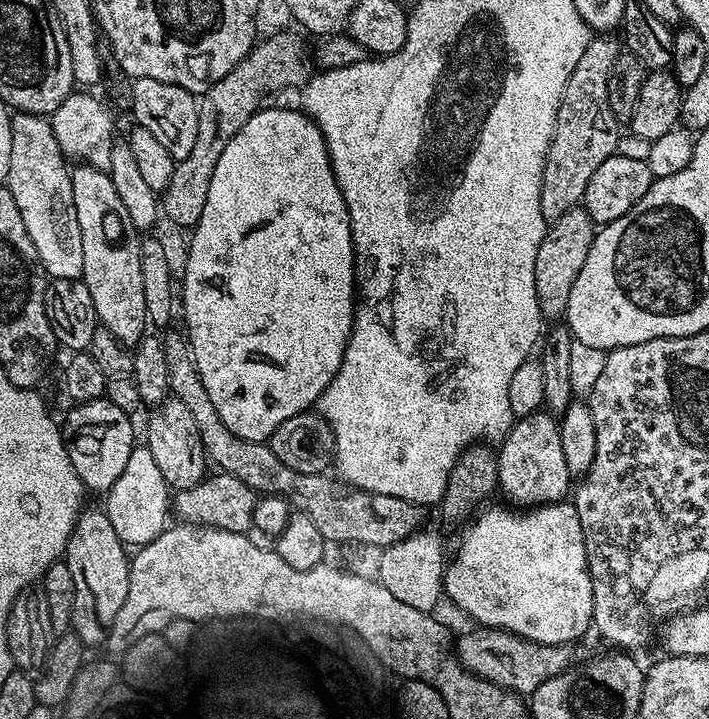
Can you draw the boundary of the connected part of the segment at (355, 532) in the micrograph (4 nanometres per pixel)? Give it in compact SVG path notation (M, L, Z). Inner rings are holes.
M169 331L163 337L164 350L166 352L166 366L170 369L170 392L175 399L190 409L190 415L194 418L194 426L198 426L202 446L204 447L205 457L217 464L220 472L229 472L234 478L246 482L257 494L264 496L278 496L281 500L287 502L296 512L304 512L316 523L318 530L322 530L325 541L336 544L373 544L377 550L389 548L391 544L402 542L406 538L418 531L421 527L420 512L421 505L413 502L411 499L402 496L383 496L381 492L364 492L361 488L354 488L351 484L345 484L339 479L333 478L328 474L298 474L298 470L290 470L286 462L278 462L267 443L254 440L243 440L230 430L226 430L226 422L218 418L218 410L214 410L214 402L210 402L210 394L206 394L206 386L202 386L200 375L196 369L196 363L192 357L192 351L183 335Z

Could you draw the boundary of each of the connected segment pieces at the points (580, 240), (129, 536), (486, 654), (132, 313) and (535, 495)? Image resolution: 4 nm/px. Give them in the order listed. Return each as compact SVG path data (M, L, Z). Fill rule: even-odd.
M583 206L566 210L562 218L551 221L547 225L542 246L538 246L538 254L534 258L534 290L538 294L538 306L541 317L548 322L565 315L570 302L570 290L574 290L574 281L578 278L578 270L586 263L586 254L590 254L590 246L594 242L597 225L593 224L590 214Z
M146 446L133 447L130 459L127 460L126 467L118 477L118 482L110 486L103 500L102 507L104 513L110 518L110 526L114 526L118 538L124 541L125 545L148 544L169 527L170 489L166 478L162 478L157 464L154 463L154 457L150 455L150 450Z
M483 626L475 629L477 632L468 632L460 641L455 641L454 655L461 664L470 672L476 673L484 680L491 680L493 684L509 689L517 694L531 694L542 686L550 678L565 672L567 668L577 663L576 644L539 644L533 640L527 640L521 636L515 636L513 632L504 632L500 628L485 628Z
M83 162L71 169L78 230L82 230L82 277L90 298L94 298L97 321L126 346L135 346L145 335L146 294L142 290L142 232L130 222L118 190L107 172Z
M547 410L521 416L508 430L498 448L500 462L499 491L505 492L511 503L543 506L559 504L569 495L573 476L566 466L566 453L562 451L562 438L557 417Z

